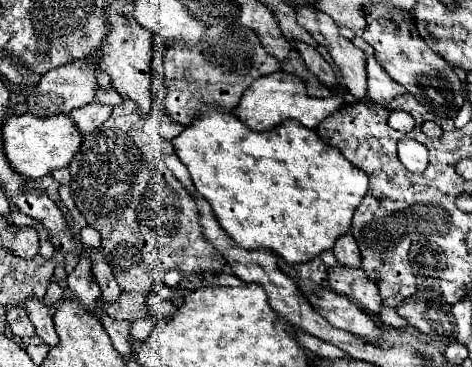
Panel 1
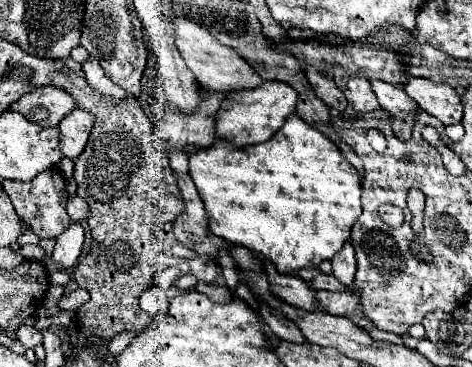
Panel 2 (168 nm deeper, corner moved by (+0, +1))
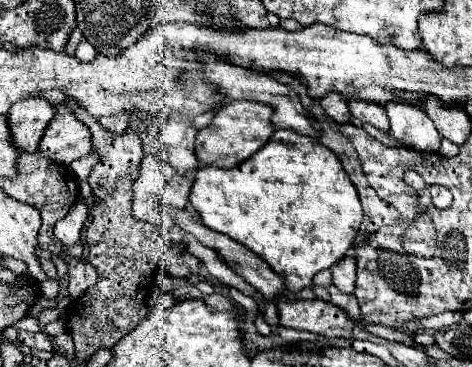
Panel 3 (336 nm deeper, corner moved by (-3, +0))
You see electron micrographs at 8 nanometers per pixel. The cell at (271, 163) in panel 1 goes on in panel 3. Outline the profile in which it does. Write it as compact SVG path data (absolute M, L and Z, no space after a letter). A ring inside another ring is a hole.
M290 128L276 130L266 146L230 170L202 166L196 172L190 204L200 212L204 226L230 236L266 260L270 268L286 280L290 292L300 292L310 286L316 272L330 268L344 258L354 244L358 226L362 224L362 204L340 158L318 140L302 136Z

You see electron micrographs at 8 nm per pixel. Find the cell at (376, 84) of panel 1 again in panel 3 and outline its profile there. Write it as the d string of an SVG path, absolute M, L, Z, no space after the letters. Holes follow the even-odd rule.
M388 102L384 108L390 118L392 138L420 152L438 152L442 136L422 106L408 102Z

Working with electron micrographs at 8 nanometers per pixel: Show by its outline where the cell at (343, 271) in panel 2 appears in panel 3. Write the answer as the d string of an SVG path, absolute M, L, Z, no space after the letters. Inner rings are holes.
M344 256L340 262L332 266L332 284L338 286L338 290L352 294L356 282L356 260L352 256Z

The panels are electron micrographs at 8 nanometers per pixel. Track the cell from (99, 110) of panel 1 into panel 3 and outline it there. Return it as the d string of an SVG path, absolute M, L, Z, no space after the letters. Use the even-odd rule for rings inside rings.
M60 110L58 116L48 124L40 150L54 162L68 166L92 152L90 130L72 112Z

